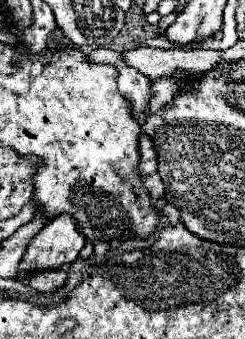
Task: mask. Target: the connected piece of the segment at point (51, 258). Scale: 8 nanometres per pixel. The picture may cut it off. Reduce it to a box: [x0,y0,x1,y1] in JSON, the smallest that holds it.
[17,215,85,281]

